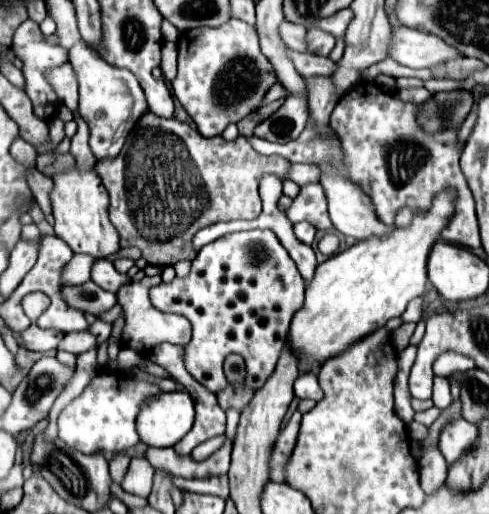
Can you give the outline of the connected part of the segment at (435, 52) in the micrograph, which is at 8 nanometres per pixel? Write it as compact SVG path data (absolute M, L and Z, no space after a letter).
M394 27L388 57L398 61L400 65L422 69L432 67L434 63L440 61L460 57L460 53L454 47L446 45L436 35L428 35L424 31L408 27Z

